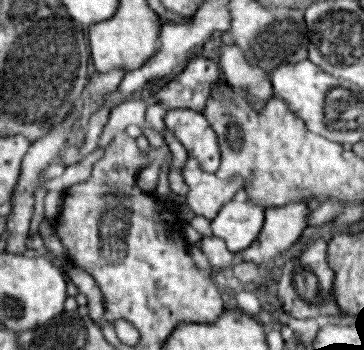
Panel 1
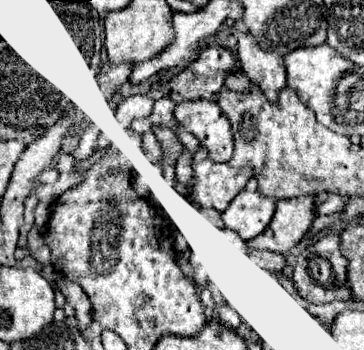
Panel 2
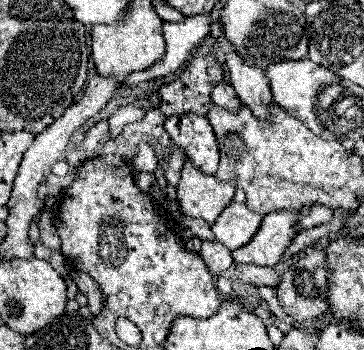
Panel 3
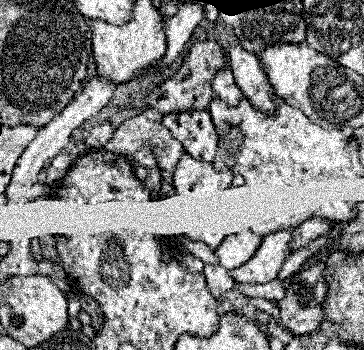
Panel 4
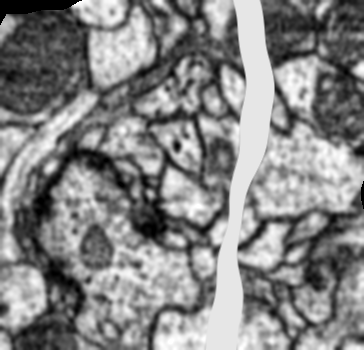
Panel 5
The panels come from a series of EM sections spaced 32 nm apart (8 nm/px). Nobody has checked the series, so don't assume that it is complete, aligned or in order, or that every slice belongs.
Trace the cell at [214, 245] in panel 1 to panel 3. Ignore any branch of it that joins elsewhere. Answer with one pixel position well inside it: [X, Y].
[218, 260]

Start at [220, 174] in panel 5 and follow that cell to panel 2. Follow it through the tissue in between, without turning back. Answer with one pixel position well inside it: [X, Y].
[290, 155]

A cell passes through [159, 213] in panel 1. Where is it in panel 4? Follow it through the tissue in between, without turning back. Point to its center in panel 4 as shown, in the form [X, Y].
[107, 242]

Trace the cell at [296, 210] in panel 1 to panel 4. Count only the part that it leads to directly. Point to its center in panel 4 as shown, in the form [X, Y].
[262, 269]

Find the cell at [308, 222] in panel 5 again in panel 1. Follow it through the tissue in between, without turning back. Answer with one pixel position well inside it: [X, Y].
[329, 211]

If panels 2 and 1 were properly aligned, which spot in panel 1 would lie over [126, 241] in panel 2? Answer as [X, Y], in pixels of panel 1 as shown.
[133, 235]

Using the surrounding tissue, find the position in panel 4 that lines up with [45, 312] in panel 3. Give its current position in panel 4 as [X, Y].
[47, 325]

